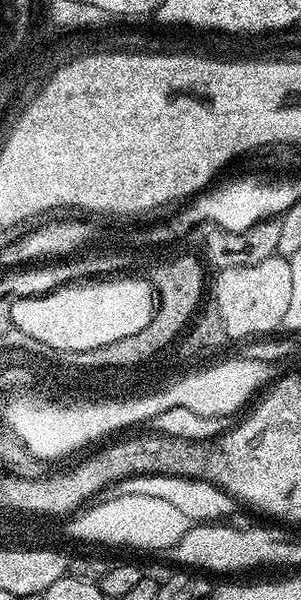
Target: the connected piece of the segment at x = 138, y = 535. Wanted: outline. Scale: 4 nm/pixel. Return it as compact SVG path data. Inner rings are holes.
M124 496L79 516L69 526L69 532L75 534L75 542L83 544L91 538L97 546L129 546L139 550L166 552L186 536L192 525L192 520L170 502L152 496ZM83 532L87 532L87 536L83 536Z

